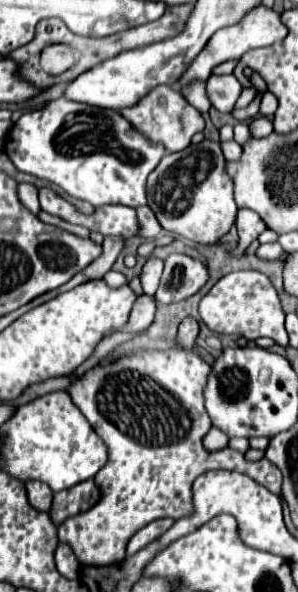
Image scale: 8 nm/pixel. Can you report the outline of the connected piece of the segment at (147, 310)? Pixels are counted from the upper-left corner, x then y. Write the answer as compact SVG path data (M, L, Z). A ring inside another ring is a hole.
M141 295L141 297L137 297L137 301L133 303L133 309L131 309L131 313L129 313L129 321L127 321L119 331L125 331L125 333L143 331L145 325L151 325L153 315L155 315L155 301L153 301L153 297Z

